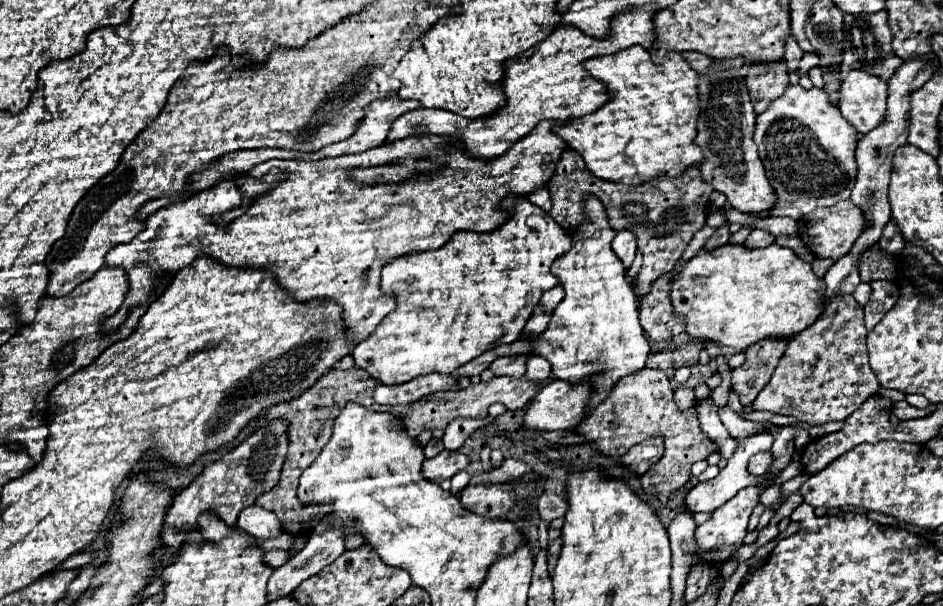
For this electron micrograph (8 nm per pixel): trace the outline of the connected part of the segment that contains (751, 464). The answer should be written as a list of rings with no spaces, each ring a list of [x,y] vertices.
[[[758,453],[748,461],[748,473],[750,475],[764,475],[770,467],[770,453]]]

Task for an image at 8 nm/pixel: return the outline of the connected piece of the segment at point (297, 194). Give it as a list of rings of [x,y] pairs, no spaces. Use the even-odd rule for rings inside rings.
[[[542,121],[536,125],[534,131],[530,131],[522,141],[514,143],[502,157],[492,157],[490,161],[480,157],[466,155],[462,141],[450,141],[444,137],[434,137],[430,133],[418,133],[410,135],[392,143],[378,145],[370,151],[358,153],[358,155],[344,155],[336,159],[322,159],[322,161],[268,161],[260,163],[254,169],[250,169],[252,177],[262,177],[268,167],[288,167],[288,179],[284,183],[278,183],[276,189],[270,193],[258,197],[248,209],[246,215],[238,217],[228,227],[218,227],[212,223],[212,217],[220,217],[228,213],[234,207],[240,207],[242,203],[242,191],[234,181],[220,181],[212,189],[204,189],[184,201],[166,205],[154,213],[154,217],[146,219],[146,229],[138,233],[130,243],[116,245],[106,255],[106,265],[120,265],[126,269],[130,279],[130,293],[126,301],[122,303],[120,311],[106,319],[104,333],[114,333],[118,325],[128,315],[128,309],[136,303],[144,303],[148,299],[148,293],[152,297],[154,285],[160,283],[160,273],[174,275],[184,265],[190,265],[198,255],[206,253],[214,259],[234,265],[234,267],[254,267],[254,269],[266,269],[278,277],[278,283],[296,297],[296,301],[310,301],[314,297],[324,297],[338,301],[344,307],[344,321],[348,327],[348,339],[354,343],[360,343],[366,339],[376,325],[396,307],[396,299],[392,295],[386,295],[380,291],[380,271],[384,265],[392,263],[394,259],[416,253],[416,251],[435,250],[444,245],[456,231],[494,231],[506,219],[510,217],[506,211],[502,211],[502,201],[508,195],[516,197],[528,197],[536,189],[544,187],[554,171],[556,163],[560,161],[562,151],[568,147],[562,137],[556,135],[556,127],[562,127],[562,121]],[[418,159],[430,159],[439,164],[439,169],[433,173],[416,173],[408,181],[400,183],[364,183],[356,181],[350,171],[358,167],[380,167],[380,165],[404,164],[407,168],[414,169]]]

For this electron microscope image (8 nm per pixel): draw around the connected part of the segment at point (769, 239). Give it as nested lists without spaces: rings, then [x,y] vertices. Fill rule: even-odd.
[[[754,229],[750,235],[748,235],[748,239],[744,241],[744,247],[748,247],[748,249],[760,249],[760,247],[768,247],[768,245],[772,245],[774,243],[774,235],[770,235],[770,233],[766,233],[766,231],[762,231],[762,229]]]

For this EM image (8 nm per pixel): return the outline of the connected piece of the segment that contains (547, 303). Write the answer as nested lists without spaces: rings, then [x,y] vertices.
[[[556,285],[554,289],[550,289],[550,291],[546,291],[546,293],[542,295],[540,307],[544,307],[544,309],[554,309],[562,299],[564,299],[564,289],[562,289],[562,285]]]

